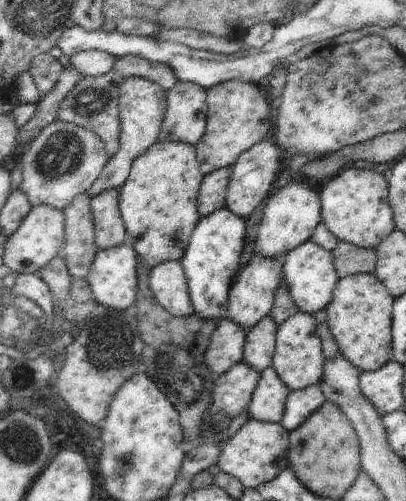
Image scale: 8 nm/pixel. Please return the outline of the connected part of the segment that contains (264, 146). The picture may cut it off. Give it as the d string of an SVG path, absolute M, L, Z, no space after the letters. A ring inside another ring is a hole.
M265 139L243 152L232 167L233 171L225 196L225 207L230 208L230 212L247 219L252 214L252 210L260 202L266 200L268 192L278 176L279 166L283 159L282 150L277 143L272 144Z

